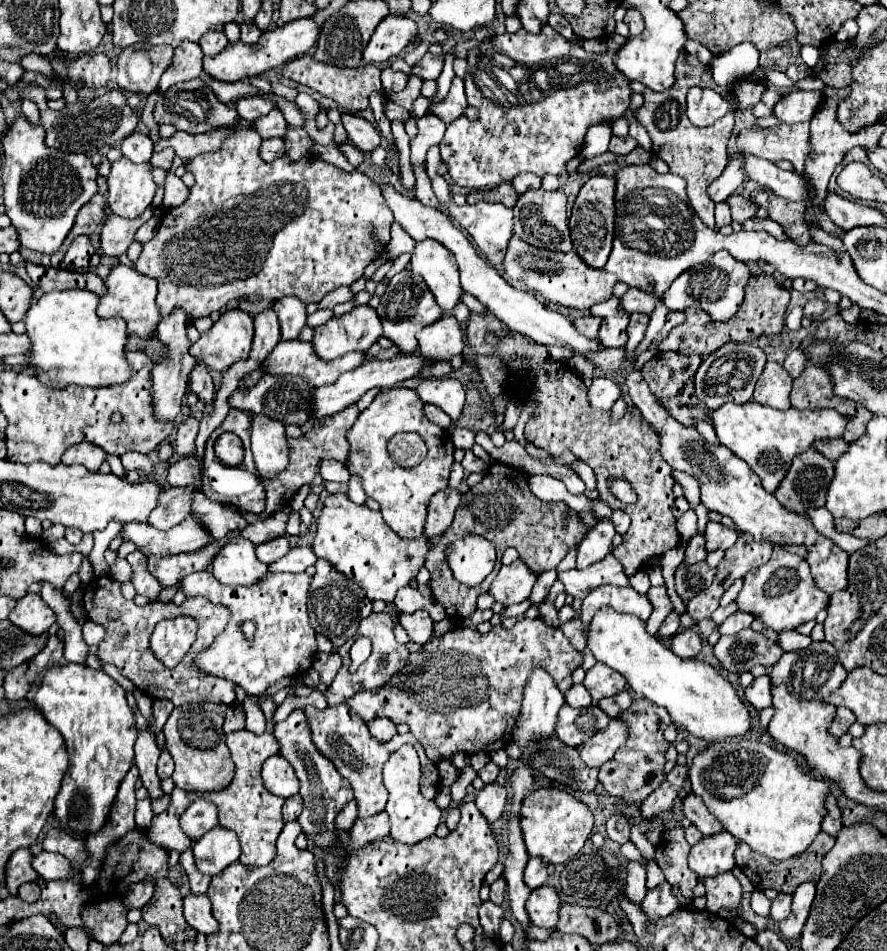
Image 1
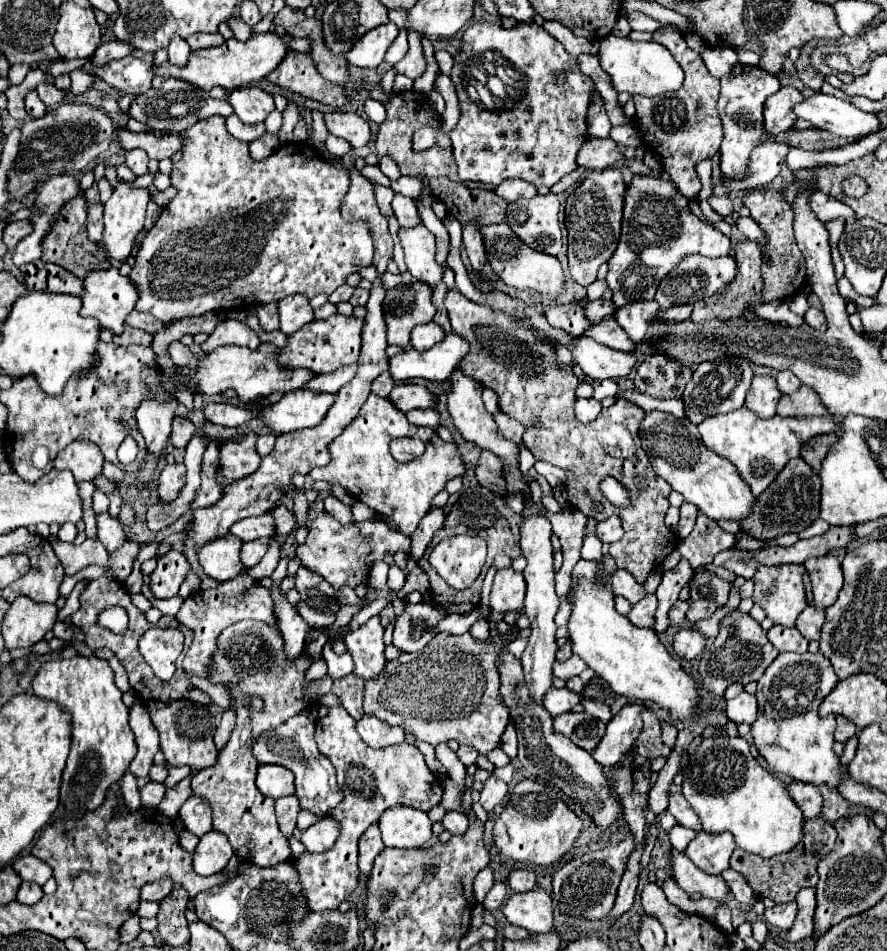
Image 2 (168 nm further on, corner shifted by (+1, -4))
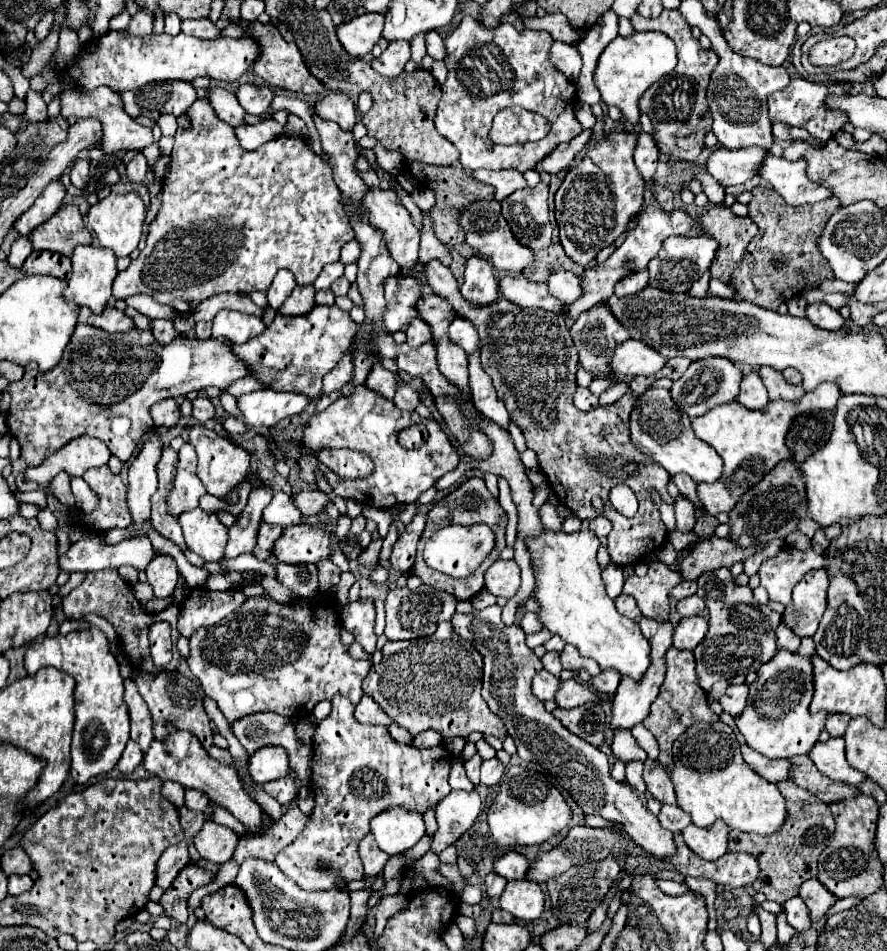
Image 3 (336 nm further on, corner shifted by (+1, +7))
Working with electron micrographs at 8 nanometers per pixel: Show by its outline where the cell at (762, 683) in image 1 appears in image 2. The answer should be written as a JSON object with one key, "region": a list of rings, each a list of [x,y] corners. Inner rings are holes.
{"region":[[[742,693],[736,699],[728,701],[726,707],[728,719],[734,723],[754,723],[756,715],[758,715],[758,699],[752,693]]]}

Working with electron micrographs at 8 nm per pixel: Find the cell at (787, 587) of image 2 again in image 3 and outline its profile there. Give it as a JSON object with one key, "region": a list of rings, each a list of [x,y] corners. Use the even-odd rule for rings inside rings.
{"region":[[[784,548],[780,556],[766,560],[760,566],[762,586],[766,588],[770,600],[782,602],[788,606],[792,596],[792,588],[802,580],[802,576],[810,570],[818,570],[824,566],[824,556],[814,550],[796,550]]]}

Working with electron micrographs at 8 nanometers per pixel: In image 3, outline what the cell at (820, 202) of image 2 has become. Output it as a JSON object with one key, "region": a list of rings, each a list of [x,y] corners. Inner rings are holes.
{"region":[[[768,152],[758,168],[758,176],[762,176],[792,206],[816,204],[832,196],[826,188],[820,188],[820,184],[808,180],[802,160],[788,162]]]}

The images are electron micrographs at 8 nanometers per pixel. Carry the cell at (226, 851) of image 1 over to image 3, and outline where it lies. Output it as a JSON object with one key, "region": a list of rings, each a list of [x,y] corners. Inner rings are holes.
{"region":[[[206,820],[202,830],[194,838],[194,846],[200,852],[200,856],[214,864],[228,862],[234,854],[236,844],[238,844],[236,832],[212,820]]]}

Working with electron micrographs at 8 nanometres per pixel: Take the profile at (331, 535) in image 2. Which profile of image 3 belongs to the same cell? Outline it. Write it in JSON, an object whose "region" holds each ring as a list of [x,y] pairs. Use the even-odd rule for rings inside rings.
{"region":[[[312,524],[286,526],[282,536],[274,542],[272,556],[284,564],[296,564],[296,562],[316,564],[320,558],[330,556],[332,550],[330,540],[332,534],[328,532],[328,528]]]}

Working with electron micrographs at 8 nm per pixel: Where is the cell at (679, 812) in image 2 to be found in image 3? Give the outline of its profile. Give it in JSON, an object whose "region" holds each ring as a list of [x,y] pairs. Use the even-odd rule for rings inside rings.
{"region":[[[644,760],[644,782],[648,792],[662,804],[676,804],[676,794],[666,770],[656,760]]]}

